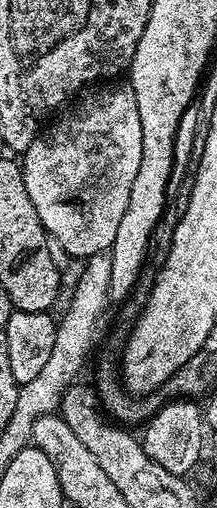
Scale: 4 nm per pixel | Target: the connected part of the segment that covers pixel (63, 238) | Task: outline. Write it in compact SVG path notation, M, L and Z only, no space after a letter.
M122 82L114 88L101 88L90 96L84 96L72 105L73 113L54 132L46 131L31 142L20 161L23 182L27 186L27 194L31 194L31 202L35 202L39 222L43 222L45 231L58 249L61 247L67 255L80 258L108 252L115 242L119 222L123 214L127 214L131 182L135 182L135 174L139 174L139 162L143 158L143 126L139 122L139 102L135 102L132 87Z

